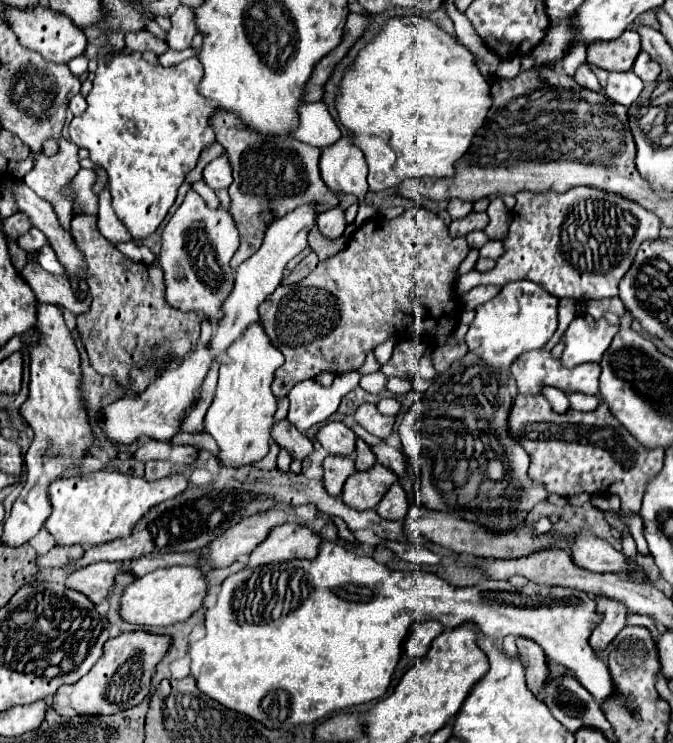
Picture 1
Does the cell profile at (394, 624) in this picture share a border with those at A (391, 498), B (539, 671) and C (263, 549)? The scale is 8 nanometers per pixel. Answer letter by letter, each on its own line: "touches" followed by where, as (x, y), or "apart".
A: apart
B: touches (535, 642)
C: touches (303, 558)

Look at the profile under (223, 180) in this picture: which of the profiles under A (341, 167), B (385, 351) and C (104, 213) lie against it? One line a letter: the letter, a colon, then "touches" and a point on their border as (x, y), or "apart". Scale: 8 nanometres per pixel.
A: apart
B: apart
C: apart

